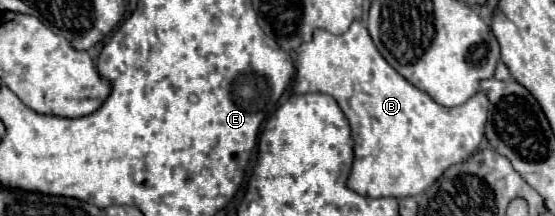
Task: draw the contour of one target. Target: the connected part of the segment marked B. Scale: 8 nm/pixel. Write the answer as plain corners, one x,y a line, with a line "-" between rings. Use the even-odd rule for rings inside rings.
352,22
352,26
340,36
330,34
326,30
316,30
312,42
306,42
298,48
294,90
296,94
322,92
334,96
338,106
346,114
352,128
352,138
356,142
356,158
352,164
352,174
348,178
348,186
360,196
418,196
428,186
432,186
432,182
436,182
436,178
440,178
440,174
452,164
460,164
468,156
472,156
484,140
484,124
488,112
488,96
484,92
478,92
468,102
454,108
440,106
426,92
418,90
404,76
400,76
382,58
362,22

